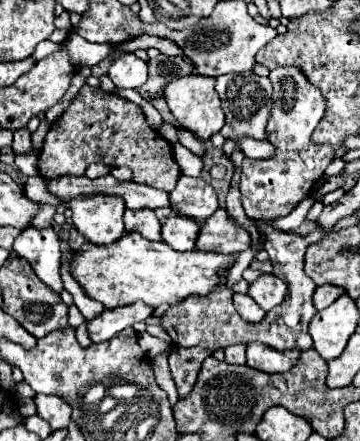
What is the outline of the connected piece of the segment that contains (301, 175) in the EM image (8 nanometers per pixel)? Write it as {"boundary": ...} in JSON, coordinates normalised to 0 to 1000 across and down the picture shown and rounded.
{"boundary":[[[772,150],[744,172],[761,190],[756,268],[744,286],[750,327],[767,331],[767,354],[750,363],[678,363],[667,440],[683,485],[711,494],[772,494],[806,485],[833,454],[844,454],[872,417],[894,404],[906,376],[928,363],[917,331],[872,331],[861,308],[900,263],[900,222],[872,200],[850,168],[822,150]]]}

